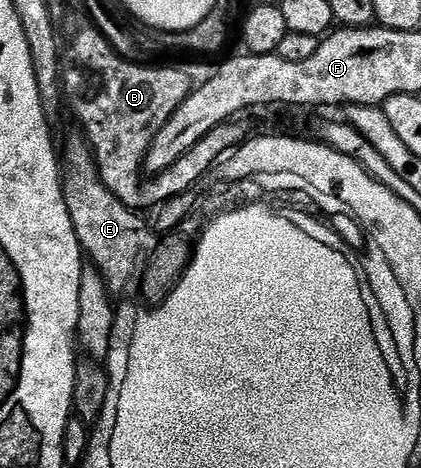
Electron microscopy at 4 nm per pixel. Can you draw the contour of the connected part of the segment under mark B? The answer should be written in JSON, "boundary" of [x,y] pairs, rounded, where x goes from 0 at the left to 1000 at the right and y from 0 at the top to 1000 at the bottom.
{"boundary":[[[204,51],[204,58],[200,58],[197,64],[181,66],[178,73],[169,77],[166,92],[162,92],[159,98],[154,92],[152,113],[147,118],[147,199],[152,203],[152,218],[164,233],[166,226],[176,233],[176,244],[185,250],[188,265],[195,267],[195,271],[190,271],[192,284],[200,288],[204,301],[211,303],[216,321],[223,323],[223,348],[233,353],[233,374],[238,376],[238,385],[252,395],[259,410],[266,410],[266,419],[276,419],[276,425],[285,427],[285,432],[299,438],[304,447],[325,453],[349,453],[347,449],[361,447],[363,440],[373,440],[373,444],[382,442],[387,436],[401,432],[404,425],[423,423],[432,408],[473,395],[473,391],[477,391],[480,385],[487,382],[492,374],[539,335],[539,331],[563,321],[589,295],[589,284],[584,286],[584,269],[575,263],[575,256],[549,256],[537,261],[532,267],[513,271],[504,282],[494,282],[494,291],[485,291],[475,299],[475,308],[458,312],[444,329],[428,333],[428,342],[418,342],[418,350],[409,350],[409,359],[399,359],[390,368],[363,374],[354,385],[342,385],[337,353],[347,340],[352,316],[371,291],[371,282],[380,282],[380,274],[390,274],[390,265],[399,265],[399,248],[409,248],[409,239],[418,239],[418,231],[428,231],[428,222],[442,212],[456,190],[456,173],[451,175],[449,162],[442,160],[437,152],[411,150],[409,143],[394,141],[404,137],[385,137],[385,143],[356,139],[359,137],[314,132],[309,126],[278,115],[264,90],[257,88],[257,83],[233,66],[230,56],[221,51]]]}

